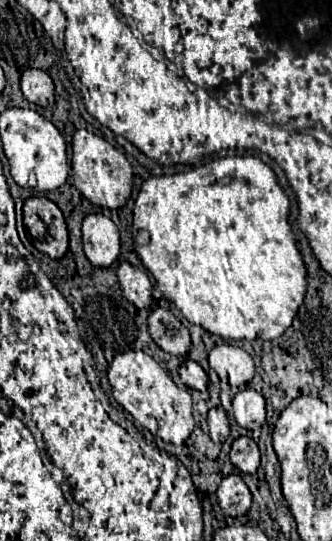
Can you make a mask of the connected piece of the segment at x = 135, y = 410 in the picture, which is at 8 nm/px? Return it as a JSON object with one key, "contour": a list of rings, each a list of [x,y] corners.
{"contour":[[[134,350],[116,354],[108,368],[108,380],[112,384],[112,396],[116,402],[160,440],[168,444],[182,444],[192,434],[192,396],[180,390],[152,356]]]}

